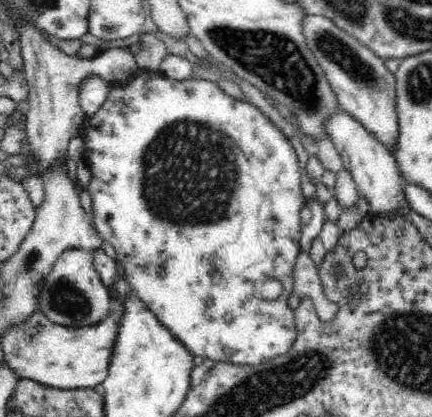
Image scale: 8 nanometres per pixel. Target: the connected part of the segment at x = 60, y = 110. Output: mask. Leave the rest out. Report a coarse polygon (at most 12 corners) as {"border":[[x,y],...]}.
{"border":[[19,27],[28,146],[57,163],[87,117],[82,81],[113,86],[139,66],[129,48],[86,61]]}

